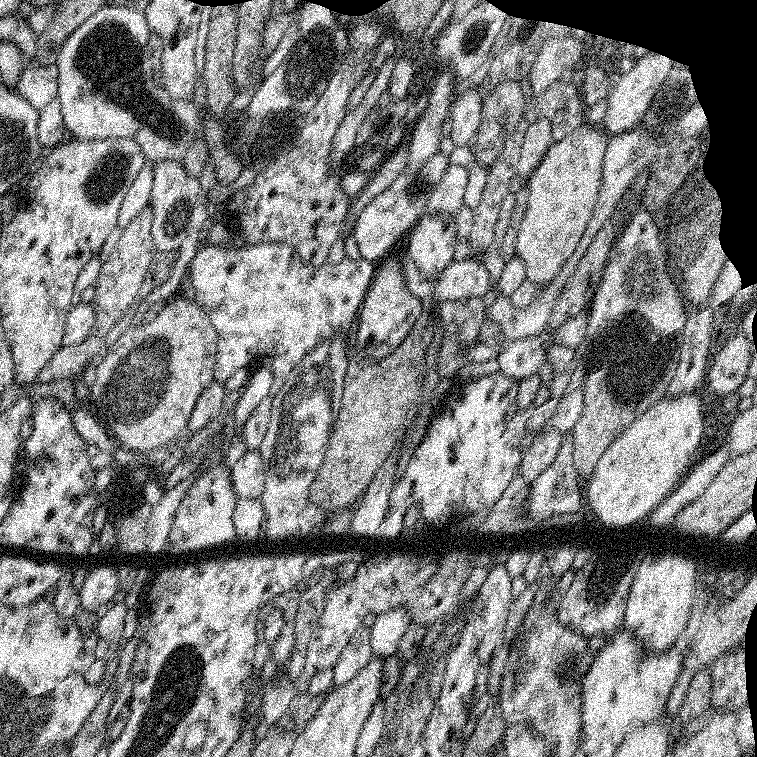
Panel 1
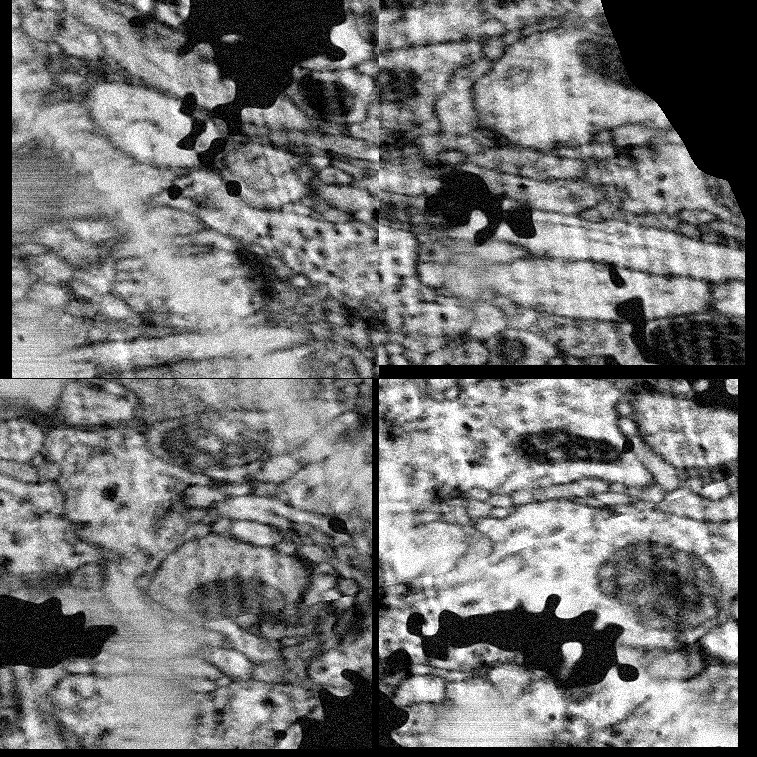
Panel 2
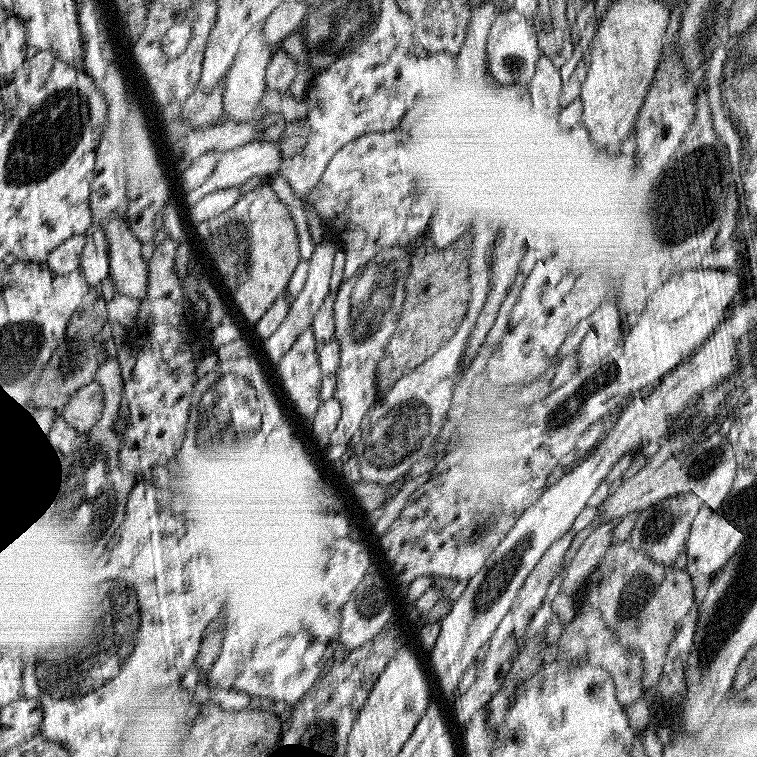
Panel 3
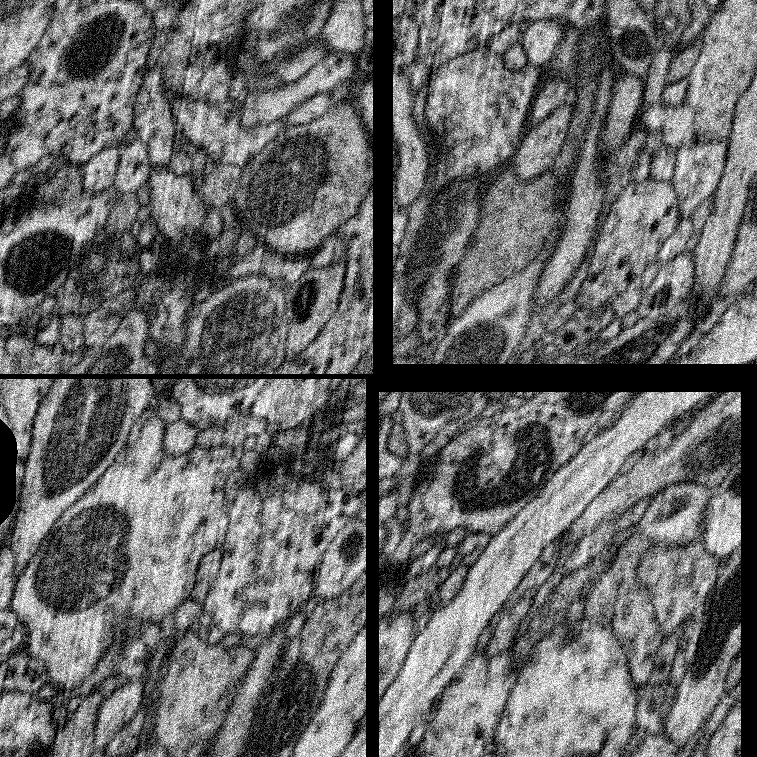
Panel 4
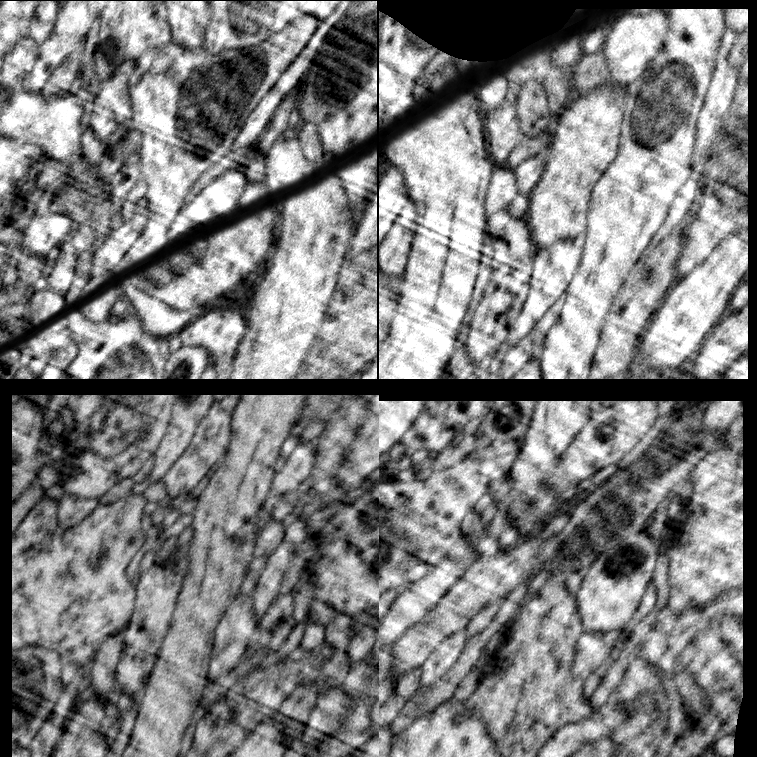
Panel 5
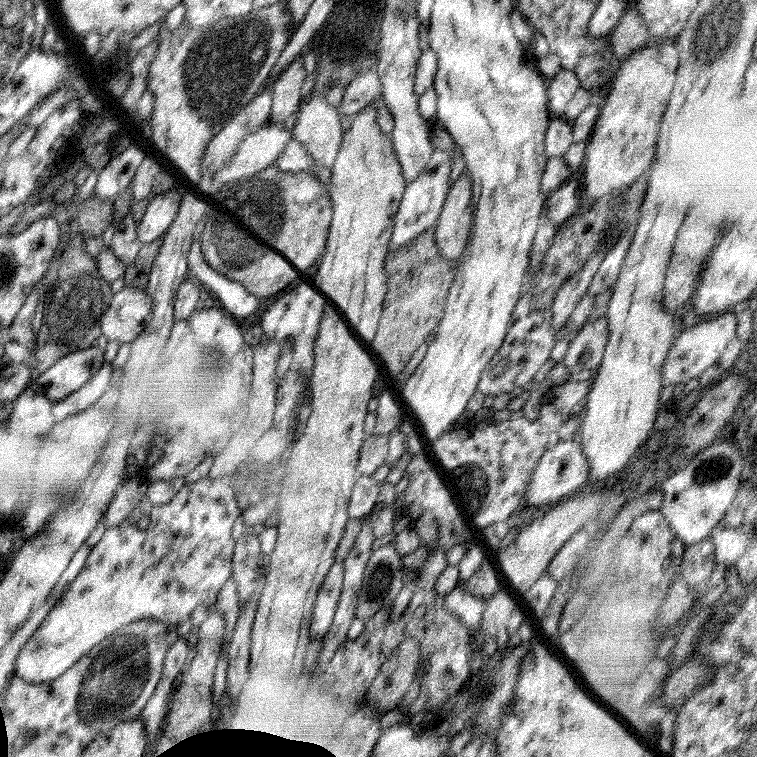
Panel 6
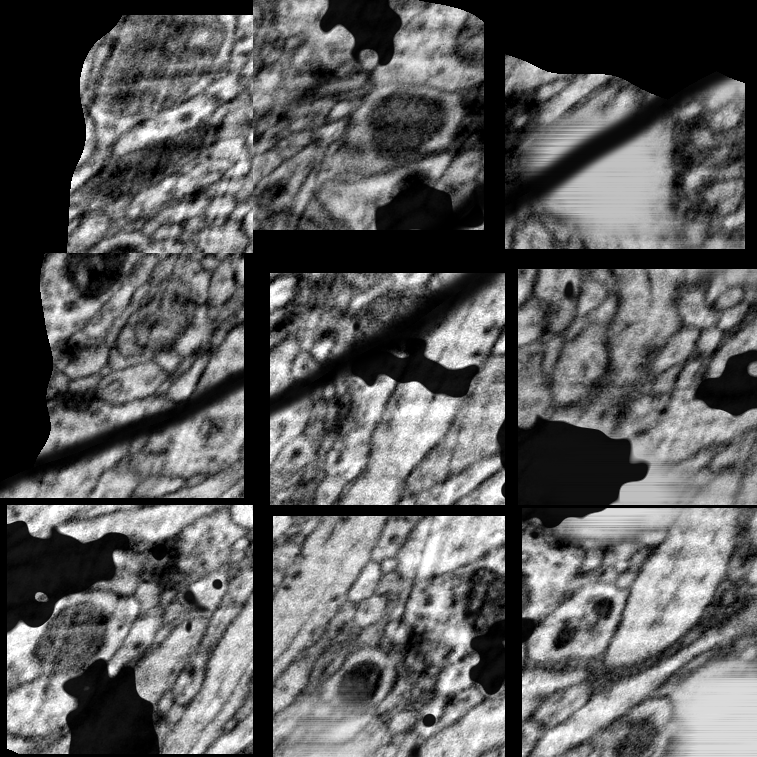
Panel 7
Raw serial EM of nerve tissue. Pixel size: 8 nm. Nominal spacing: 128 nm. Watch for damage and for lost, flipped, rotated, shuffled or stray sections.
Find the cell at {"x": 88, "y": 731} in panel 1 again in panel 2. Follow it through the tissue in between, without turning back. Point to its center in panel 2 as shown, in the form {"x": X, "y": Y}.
{"x": 688, "y": 504}

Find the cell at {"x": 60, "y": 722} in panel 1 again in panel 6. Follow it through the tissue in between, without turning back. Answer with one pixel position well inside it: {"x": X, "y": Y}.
{"x": 182, "y": 560}

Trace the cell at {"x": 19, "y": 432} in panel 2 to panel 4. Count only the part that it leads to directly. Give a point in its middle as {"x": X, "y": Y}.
{"x": 541, "y": 39}

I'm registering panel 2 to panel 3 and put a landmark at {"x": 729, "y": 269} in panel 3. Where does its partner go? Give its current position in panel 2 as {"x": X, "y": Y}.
{"x": 97, "y": 99}

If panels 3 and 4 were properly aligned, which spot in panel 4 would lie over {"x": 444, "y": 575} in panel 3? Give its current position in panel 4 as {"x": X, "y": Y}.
{"x": 473, "y": 528}

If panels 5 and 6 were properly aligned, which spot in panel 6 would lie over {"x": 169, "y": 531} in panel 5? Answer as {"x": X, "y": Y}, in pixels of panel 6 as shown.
{"x": 261, "y": 499}

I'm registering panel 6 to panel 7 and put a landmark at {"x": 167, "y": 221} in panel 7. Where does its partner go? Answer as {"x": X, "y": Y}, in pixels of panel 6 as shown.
{"x": 31, "y": 198}

